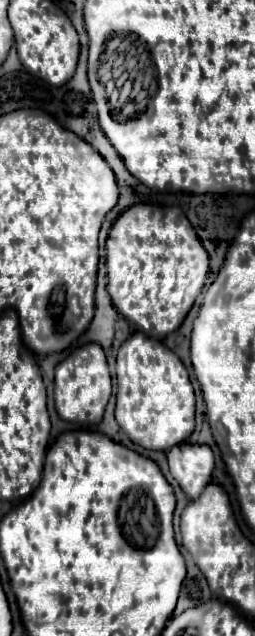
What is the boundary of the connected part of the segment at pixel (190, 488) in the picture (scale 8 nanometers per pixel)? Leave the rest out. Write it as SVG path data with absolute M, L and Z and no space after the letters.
M177 444L167 452L171 476L177 480L189 500L197 500L211 480L213 452L201 444Z

